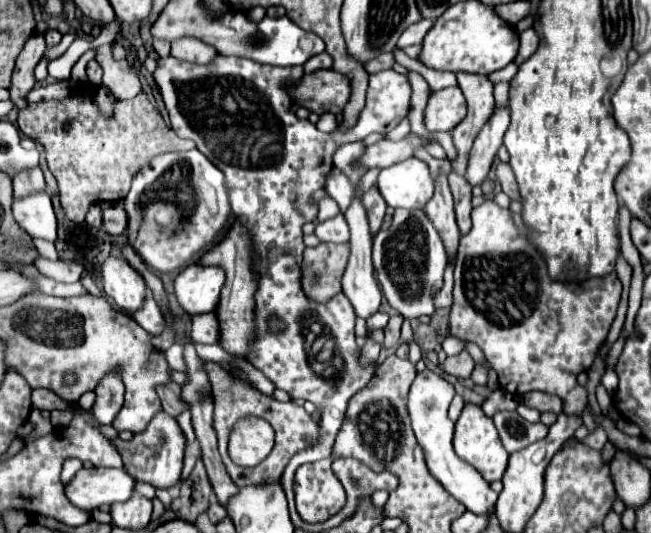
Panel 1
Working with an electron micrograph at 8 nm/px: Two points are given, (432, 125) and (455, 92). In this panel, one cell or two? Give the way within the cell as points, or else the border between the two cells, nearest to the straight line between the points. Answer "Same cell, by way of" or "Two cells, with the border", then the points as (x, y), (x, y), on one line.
Same cell, by way of (432, 108), (452, 104)

